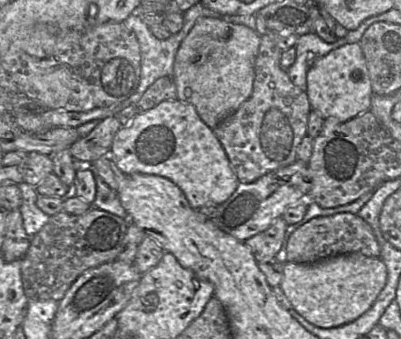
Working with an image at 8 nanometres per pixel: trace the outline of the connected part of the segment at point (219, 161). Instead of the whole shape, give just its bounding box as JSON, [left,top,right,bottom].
[111,99,240,210]

